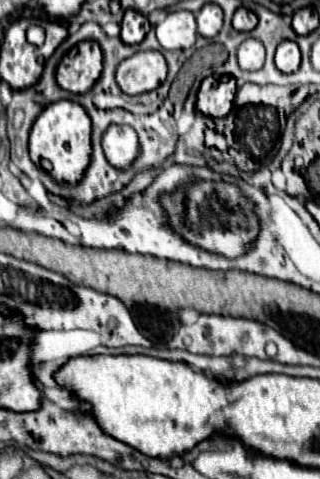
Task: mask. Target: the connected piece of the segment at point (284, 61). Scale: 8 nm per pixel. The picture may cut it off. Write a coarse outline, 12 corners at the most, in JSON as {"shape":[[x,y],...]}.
{"shape":[[282,41],[274,61],[282,73],[294,73],[302,61],[294,41]]}

